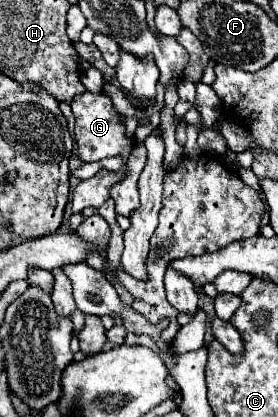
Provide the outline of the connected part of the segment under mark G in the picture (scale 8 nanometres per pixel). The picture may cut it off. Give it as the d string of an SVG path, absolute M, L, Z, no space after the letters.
M86 90L78 96L74 96L72 114L76 118L76 140L78 140L80 160L98 162L102 158L110 158L110 156L118 156L118 154L122 154L124 160L128 158L134 142L130 138L126 138L124 124L120 124L120 114L114 110L112 100L104 92L92 94Z

